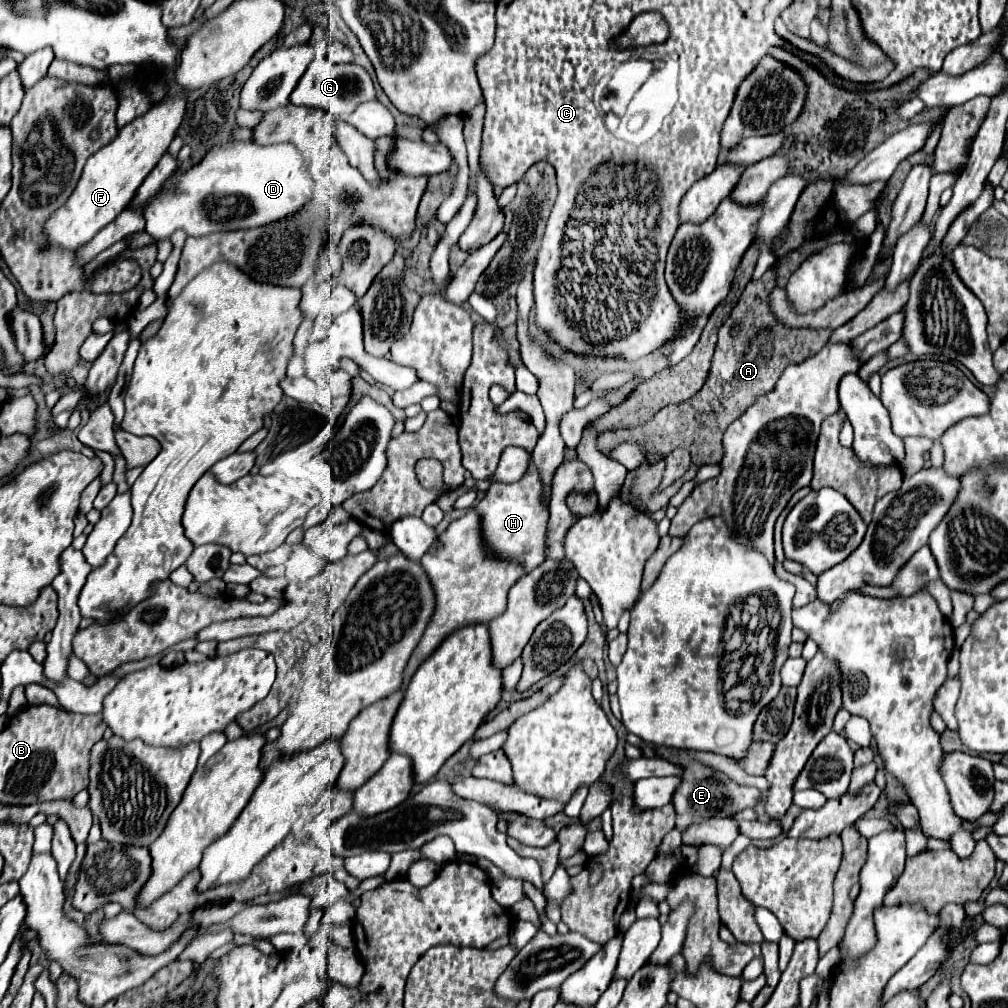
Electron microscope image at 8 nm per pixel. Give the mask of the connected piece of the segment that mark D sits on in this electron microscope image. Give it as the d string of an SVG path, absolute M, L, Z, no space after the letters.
M232 142L232 146L212 148L204 160L190 170L174 172L164 184L160 198L152 198L144 210L146 232L154 240L166 240L174 230L182 228L188 236L206 236L224 230L248 230L264 226L300 212L312 200L312 178L306 172L302 154L292 144L272 144L258 146L256 142Z

